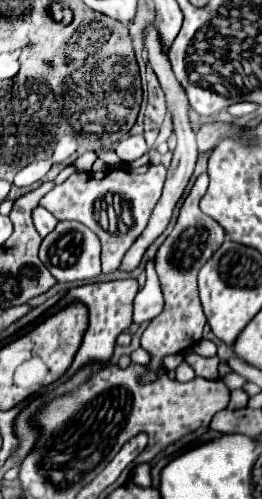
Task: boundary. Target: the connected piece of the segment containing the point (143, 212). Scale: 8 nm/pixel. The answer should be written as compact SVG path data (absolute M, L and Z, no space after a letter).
M152 165L146 173L118 171L86 171L70 175L62 185L56 185L40 199L40 207L48 209L58 221L80 221L90 227L102 241L102 271L112 273L118 269L130 245L144 231L154 205L160 199L166 181L166 167Z

